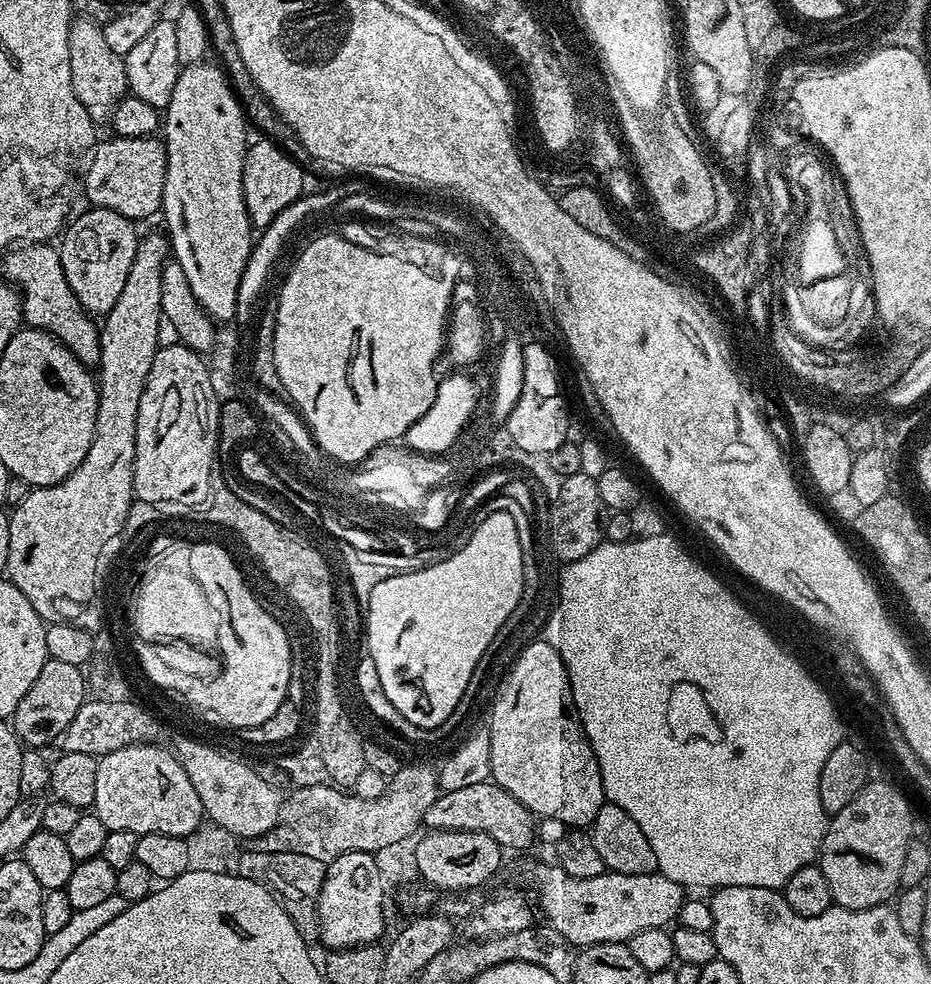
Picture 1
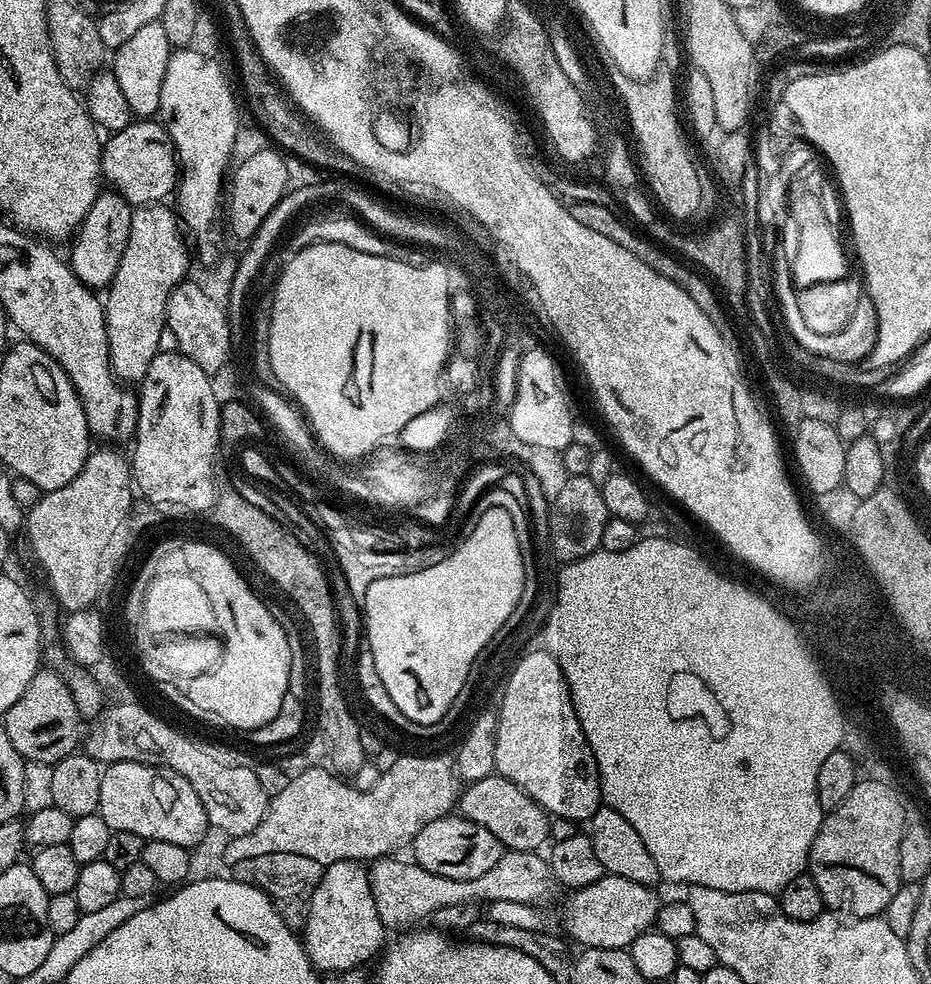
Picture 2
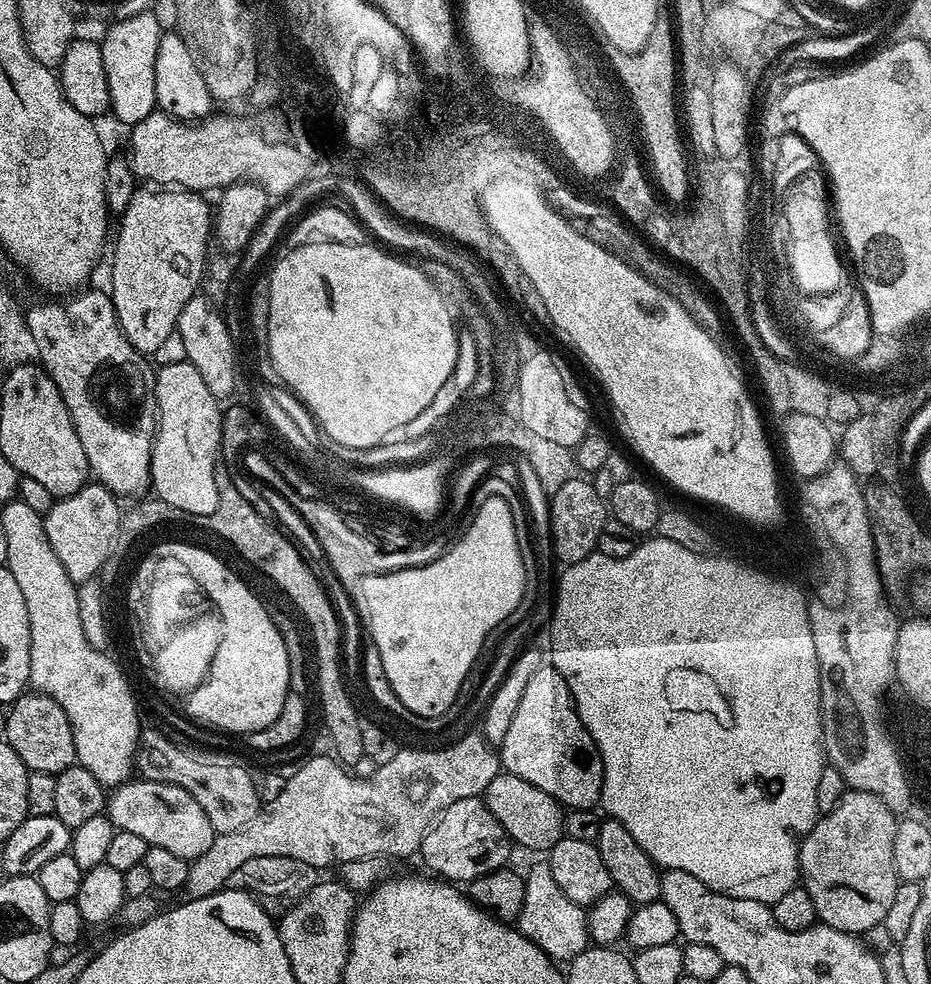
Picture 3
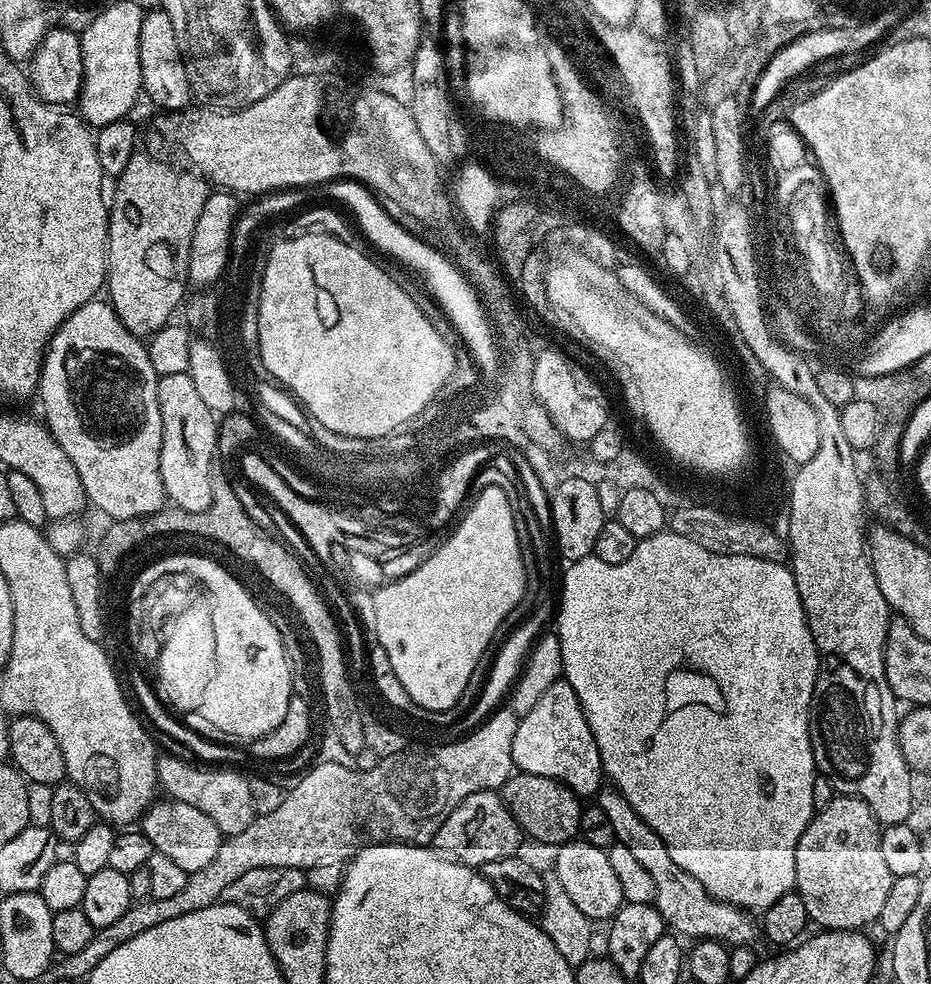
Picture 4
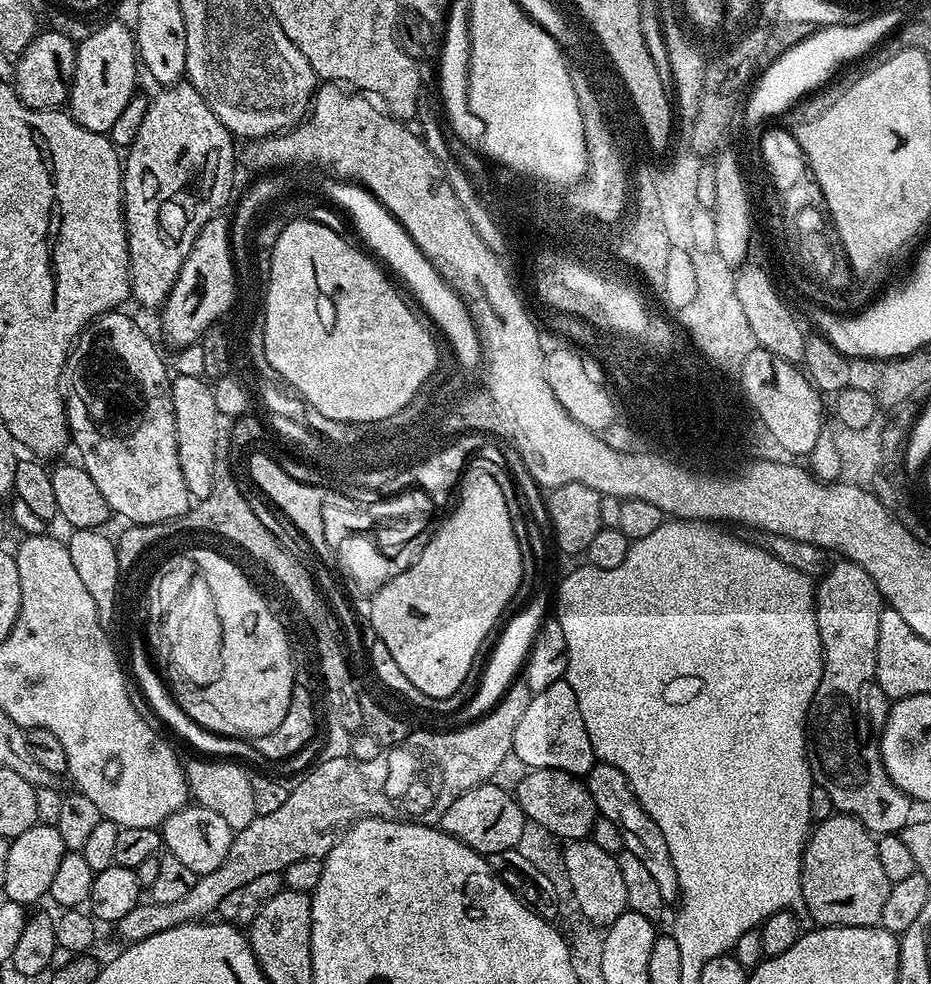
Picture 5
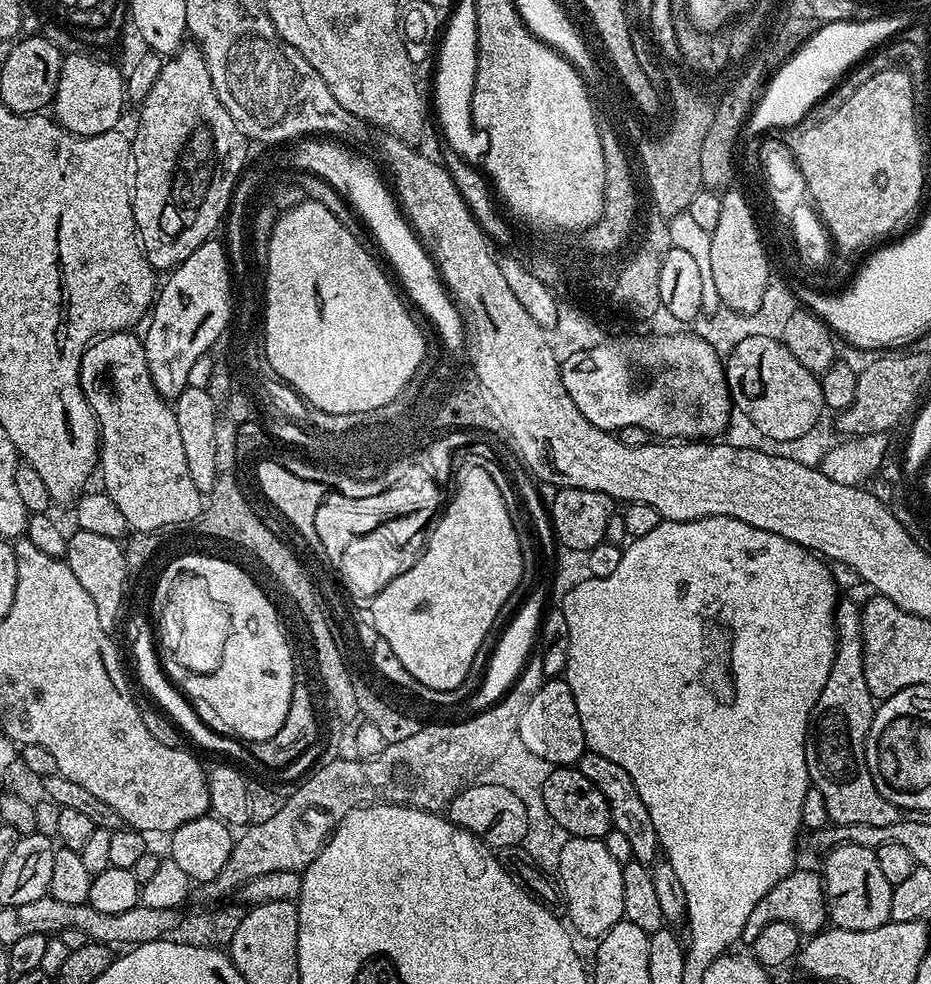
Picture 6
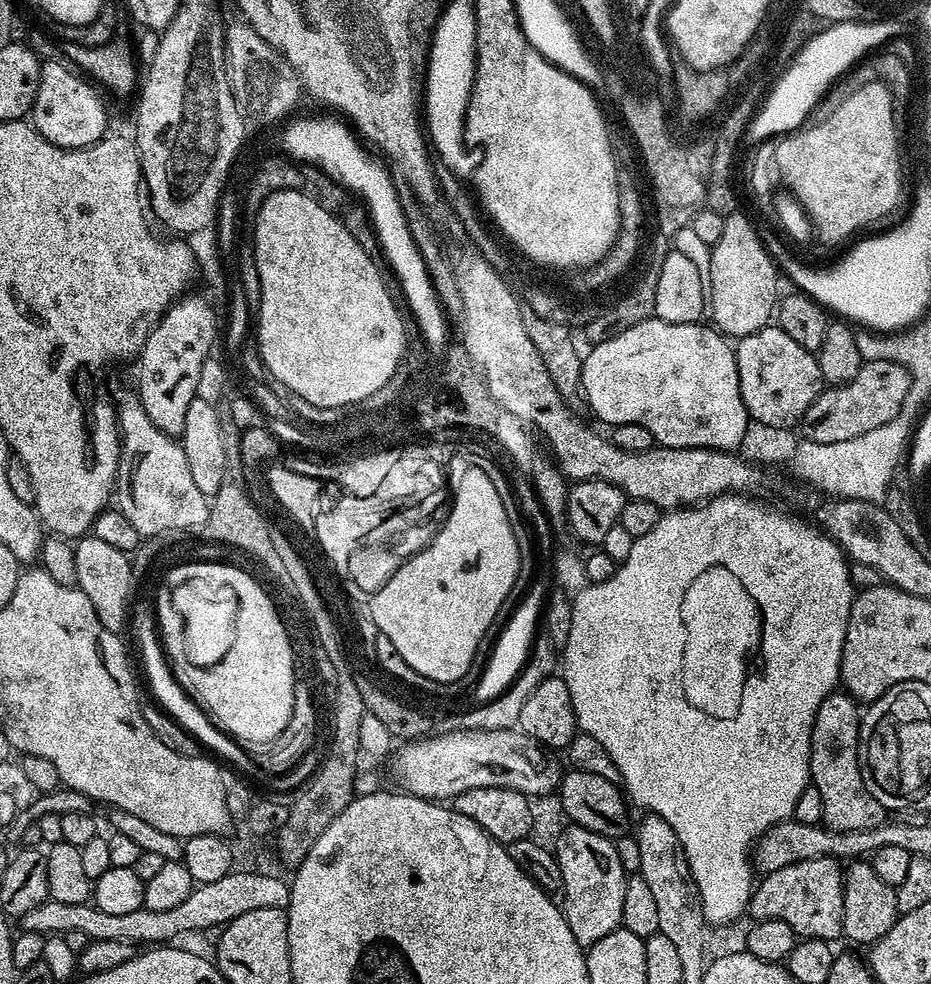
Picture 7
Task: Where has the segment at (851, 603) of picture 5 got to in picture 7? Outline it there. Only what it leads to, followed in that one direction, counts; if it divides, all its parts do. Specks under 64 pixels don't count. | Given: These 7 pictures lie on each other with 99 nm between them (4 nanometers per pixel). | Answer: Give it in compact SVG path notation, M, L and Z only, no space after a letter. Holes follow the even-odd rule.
M831 692L818 706L816 721L812 727L812 749L810 750L811 787L822 794L823 823L833 832L844 830L870 830L885 823L886 810L866 790L866 782L860 769L860 722L861 709L857 701L847 692ZM857 708L857 709L856 709Z

